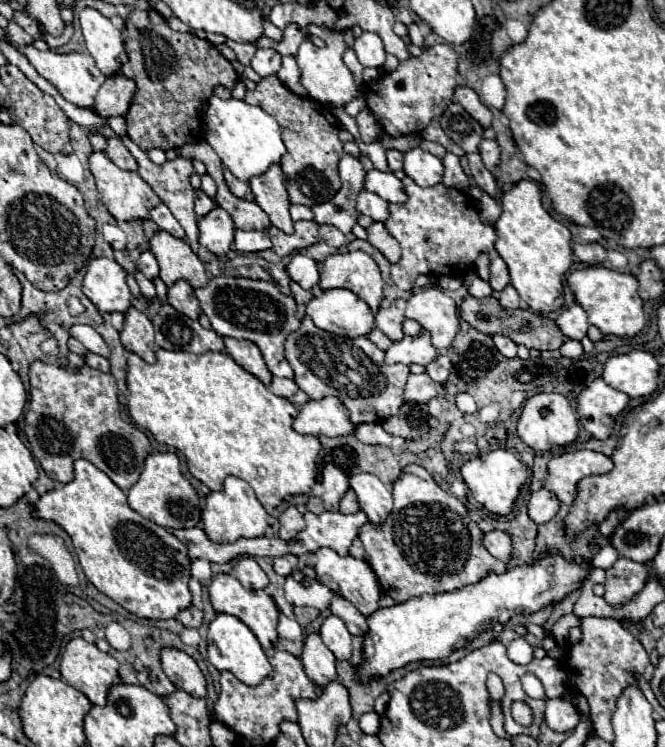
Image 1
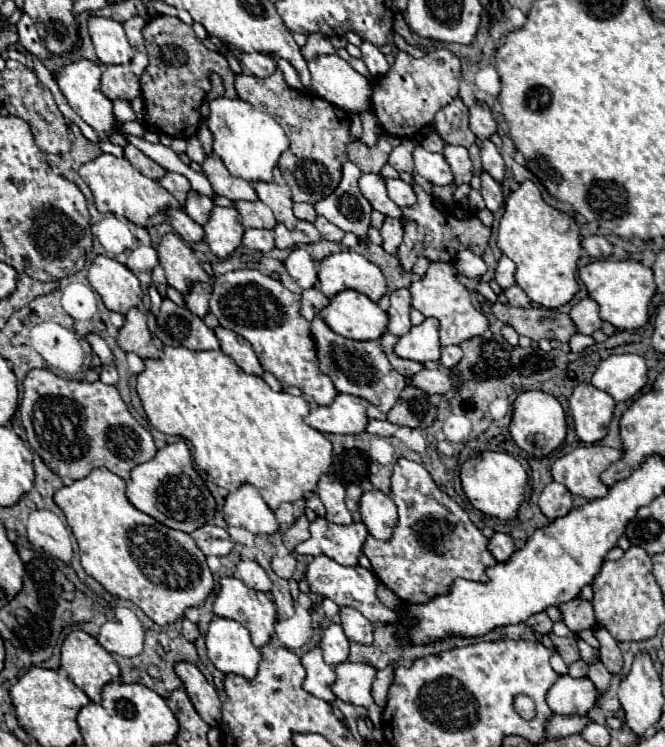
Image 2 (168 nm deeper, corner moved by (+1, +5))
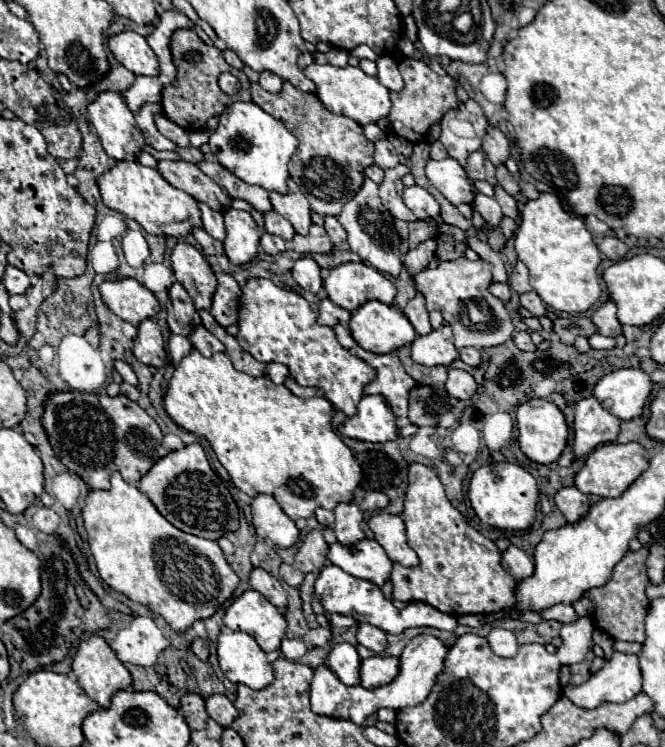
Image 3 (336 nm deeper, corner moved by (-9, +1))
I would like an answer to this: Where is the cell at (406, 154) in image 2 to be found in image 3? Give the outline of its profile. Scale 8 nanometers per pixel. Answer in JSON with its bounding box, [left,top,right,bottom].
[380,161,416,221]

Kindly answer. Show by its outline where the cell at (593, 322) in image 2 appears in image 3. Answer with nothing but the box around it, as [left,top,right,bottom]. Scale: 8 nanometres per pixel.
[592,301,622,337]

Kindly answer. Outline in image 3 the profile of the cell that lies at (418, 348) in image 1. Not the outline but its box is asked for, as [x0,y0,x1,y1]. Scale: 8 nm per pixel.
[410,323,458,365]

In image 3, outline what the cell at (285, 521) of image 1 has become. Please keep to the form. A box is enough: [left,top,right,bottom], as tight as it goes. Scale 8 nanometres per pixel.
[294,531,328,573]

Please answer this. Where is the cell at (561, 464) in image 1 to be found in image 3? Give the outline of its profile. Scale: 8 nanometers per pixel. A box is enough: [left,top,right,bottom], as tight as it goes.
[576,441,648,497]

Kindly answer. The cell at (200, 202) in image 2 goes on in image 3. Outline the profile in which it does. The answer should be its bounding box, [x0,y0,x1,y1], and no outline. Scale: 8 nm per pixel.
[200,203,224,241]

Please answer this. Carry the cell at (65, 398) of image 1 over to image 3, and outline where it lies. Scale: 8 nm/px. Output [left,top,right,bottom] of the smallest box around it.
[42,393,168,489]

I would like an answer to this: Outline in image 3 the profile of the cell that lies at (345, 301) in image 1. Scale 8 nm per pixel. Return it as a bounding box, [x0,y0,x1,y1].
[350,301,416,353]

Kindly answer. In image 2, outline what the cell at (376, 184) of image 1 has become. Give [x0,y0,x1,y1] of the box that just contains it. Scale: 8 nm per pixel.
[382,179,416,207]

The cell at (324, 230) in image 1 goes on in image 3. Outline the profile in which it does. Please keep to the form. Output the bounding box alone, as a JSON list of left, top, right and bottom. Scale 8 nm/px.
[324,217,346,245]

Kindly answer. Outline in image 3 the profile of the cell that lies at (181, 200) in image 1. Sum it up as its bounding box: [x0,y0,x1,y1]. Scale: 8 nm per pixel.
[210,273,242,327]

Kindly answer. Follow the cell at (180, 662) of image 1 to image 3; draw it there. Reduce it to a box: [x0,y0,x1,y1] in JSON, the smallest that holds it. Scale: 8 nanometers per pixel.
[206,695,238,729]

